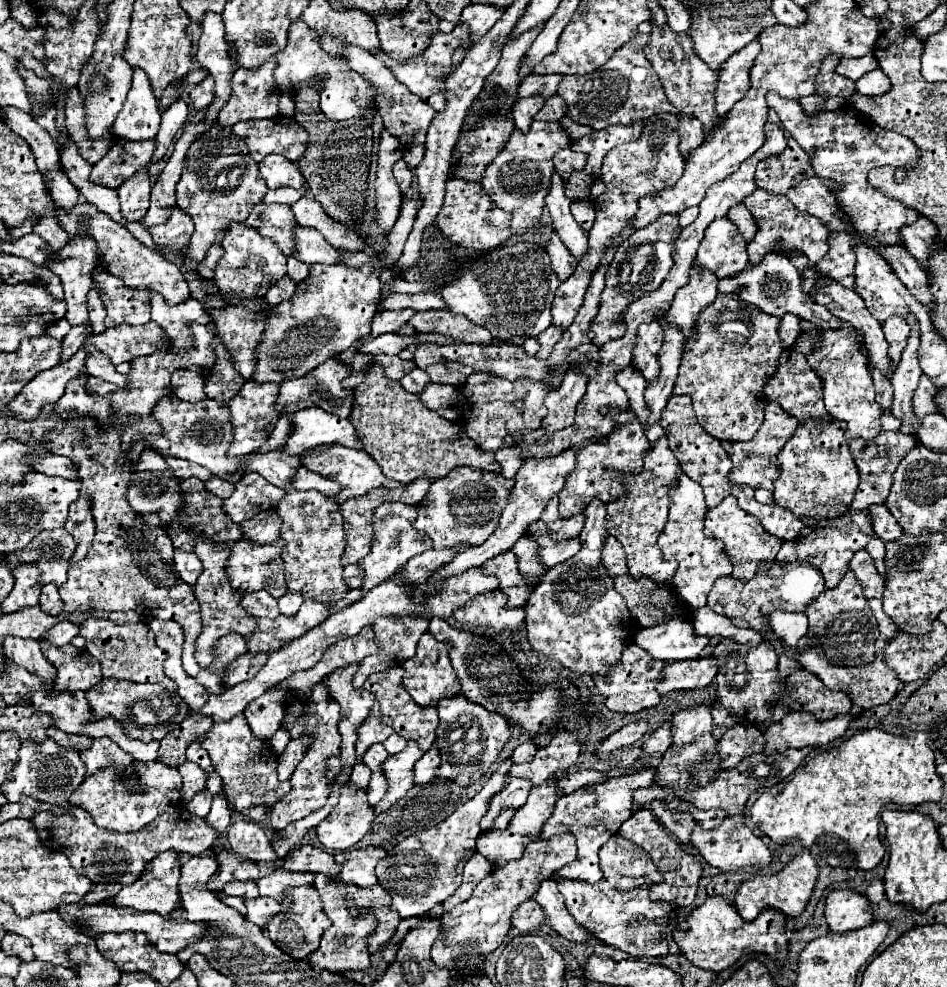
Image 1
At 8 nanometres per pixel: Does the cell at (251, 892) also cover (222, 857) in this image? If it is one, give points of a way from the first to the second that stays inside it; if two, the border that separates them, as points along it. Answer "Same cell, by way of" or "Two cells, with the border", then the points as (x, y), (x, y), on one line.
Two cells, with the border (222, 892), (224, 890), (224, 885), (233, 880), (256, 881)

